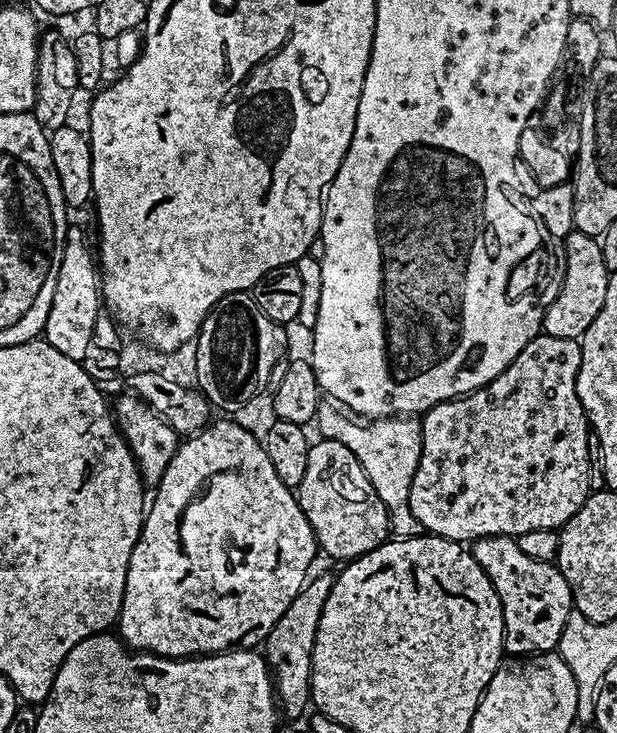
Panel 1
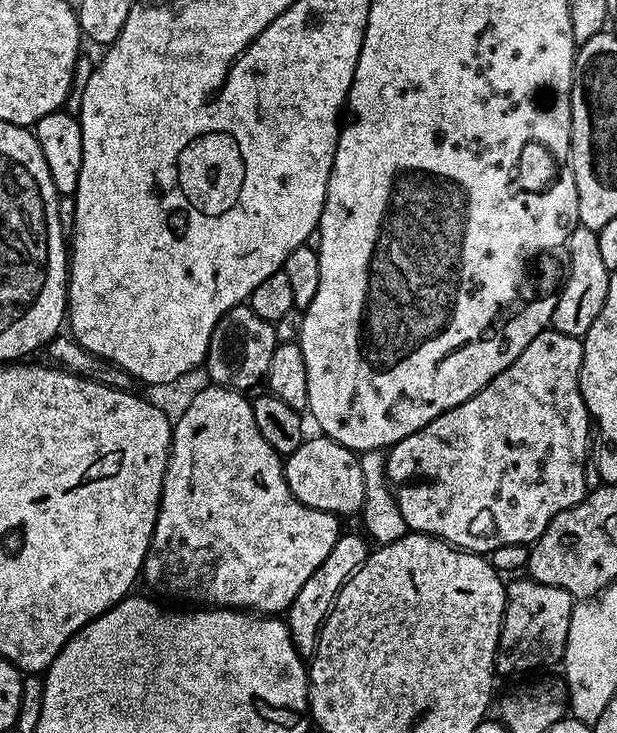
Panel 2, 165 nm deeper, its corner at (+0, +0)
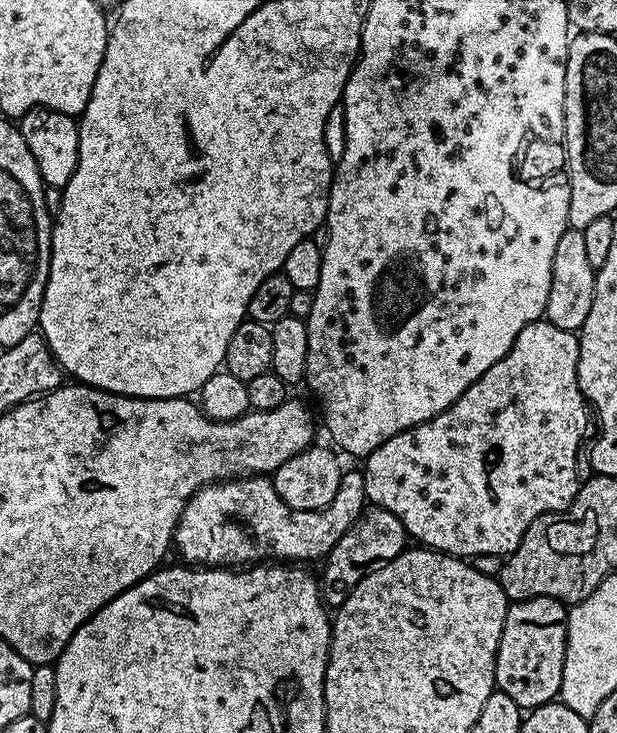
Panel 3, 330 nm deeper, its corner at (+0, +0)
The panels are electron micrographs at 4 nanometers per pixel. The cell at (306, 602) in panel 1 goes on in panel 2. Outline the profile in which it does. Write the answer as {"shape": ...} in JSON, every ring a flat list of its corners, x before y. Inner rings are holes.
{"shape":[[345,531,338,538,338,542,334,542,334,550,330,550,330,554,326,554,326,562,322,562,322,566,318,566,318,570,314,570,314,574,310,574,310,578,306,578,302,590,298,590,298,594,294,594,294,602,290,602,286,613,286,623,294,646,300,652,301,657,311,658,314,655,320,631,326,622,328,611,338,598,340,587,368,561,369,541,359,531,357,532]]}

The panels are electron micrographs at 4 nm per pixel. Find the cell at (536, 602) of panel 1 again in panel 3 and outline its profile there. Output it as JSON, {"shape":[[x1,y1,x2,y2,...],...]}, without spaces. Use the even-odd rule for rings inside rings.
{"shape":[[539,596,509,603,496,651,496,688,510,694,521,710,551,704,560,695,568,640,568,608,560,600]]}

